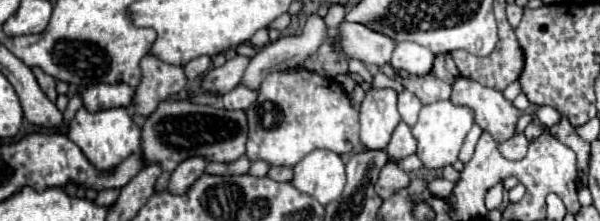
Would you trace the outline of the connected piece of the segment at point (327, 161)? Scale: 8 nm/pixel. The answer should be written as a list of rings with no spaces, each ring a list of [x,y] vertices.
[[[327,149],[311,151],[303,161],[293,167],[291,185],[301,193],[315,197],[321,205],[335,201],[345,187],[343,159]]]

